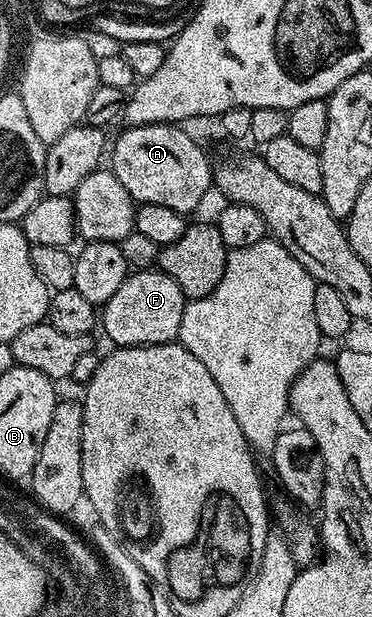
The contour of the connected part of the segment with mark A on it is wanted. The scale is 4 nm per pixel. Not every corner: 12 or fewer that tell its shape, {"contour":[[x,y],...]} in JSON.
{"contour":[[136,124],[109,170],[136,205],[191,214],[213,164],[179,124]]}

